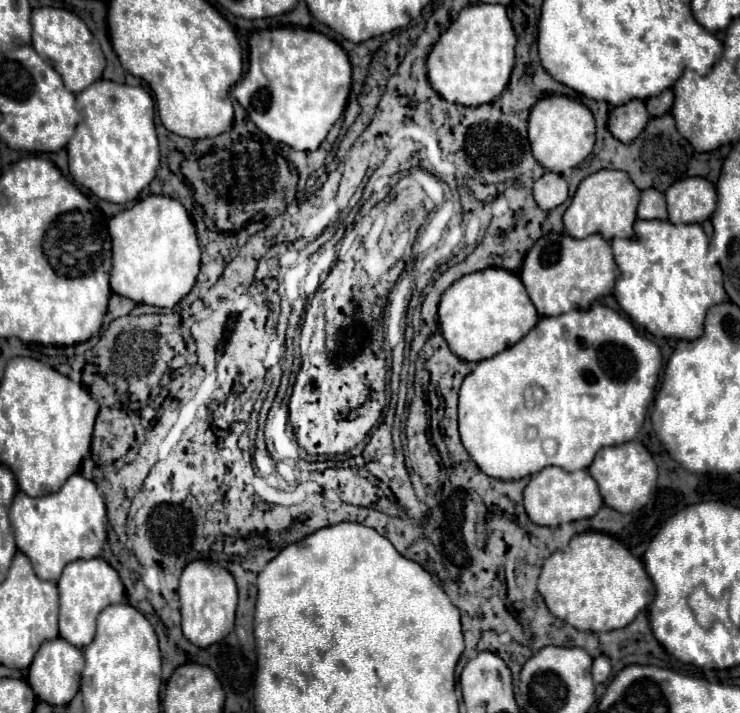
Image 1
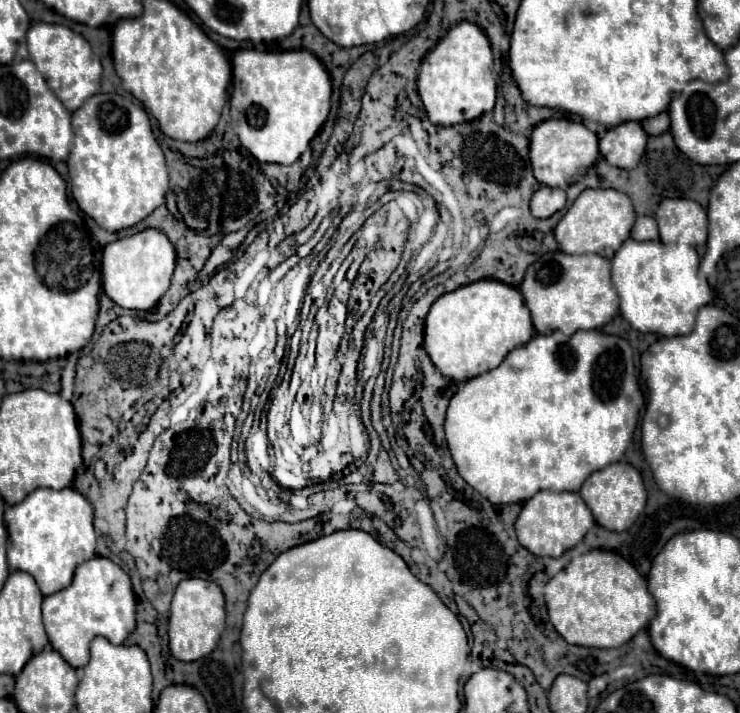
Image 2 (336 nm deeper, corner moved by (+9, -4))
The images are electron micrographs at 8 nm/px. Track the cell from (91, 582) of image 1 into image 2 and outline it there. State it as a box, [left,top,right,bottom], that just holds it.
[43,556,135,668]

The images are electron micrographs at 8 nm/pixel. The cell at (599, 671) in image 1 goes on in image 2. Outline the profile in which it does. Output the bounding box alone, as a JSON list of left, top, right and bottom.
[587,674,609,696]

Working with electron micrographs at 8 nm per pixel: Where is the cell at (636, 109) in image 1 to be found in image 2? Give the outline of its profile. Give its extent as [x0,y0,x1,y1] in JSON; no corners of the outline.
[599,122,647,168]

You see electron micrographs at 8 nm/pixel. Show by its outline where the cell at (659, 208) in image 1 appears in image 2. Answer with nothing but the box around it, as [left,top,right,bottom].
[631,216,659,240]

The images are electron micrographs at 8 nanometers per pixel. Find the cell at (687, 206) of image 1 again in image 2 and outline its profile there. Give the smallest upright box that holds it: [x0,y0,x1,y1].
[655,198,707,244]

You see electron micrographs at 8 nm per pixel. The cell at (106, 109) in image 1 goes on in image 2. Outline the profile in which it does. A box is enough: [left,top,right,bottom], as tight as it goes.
[67,94,169,232]

